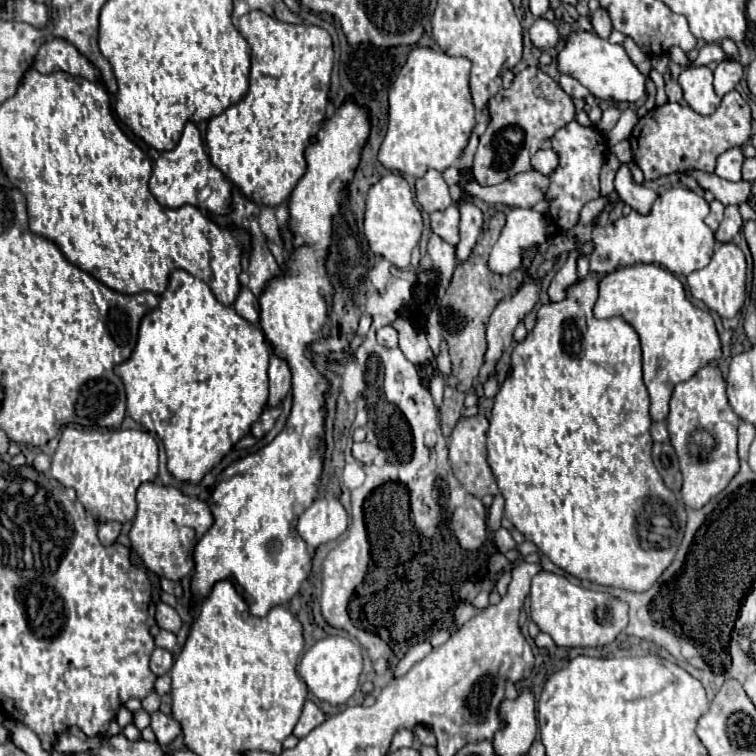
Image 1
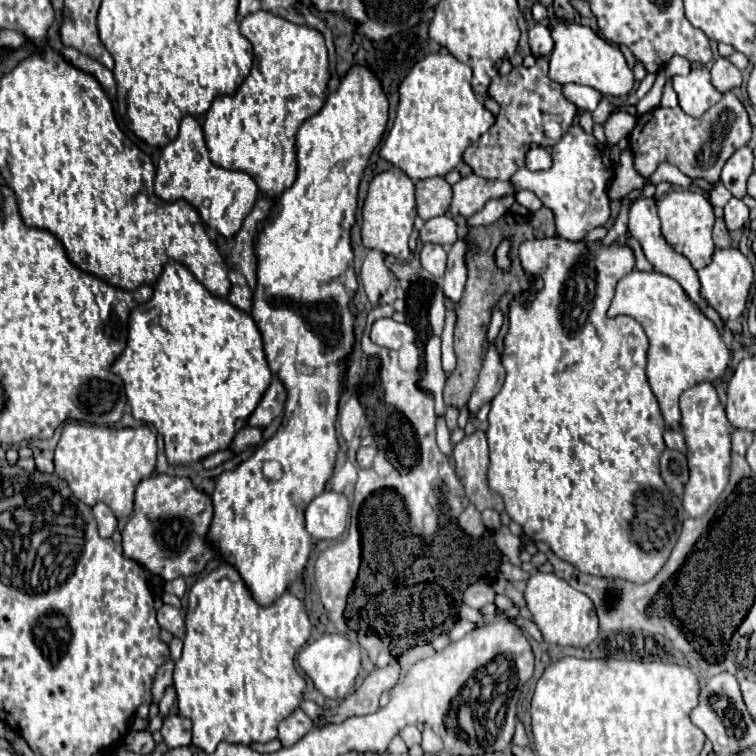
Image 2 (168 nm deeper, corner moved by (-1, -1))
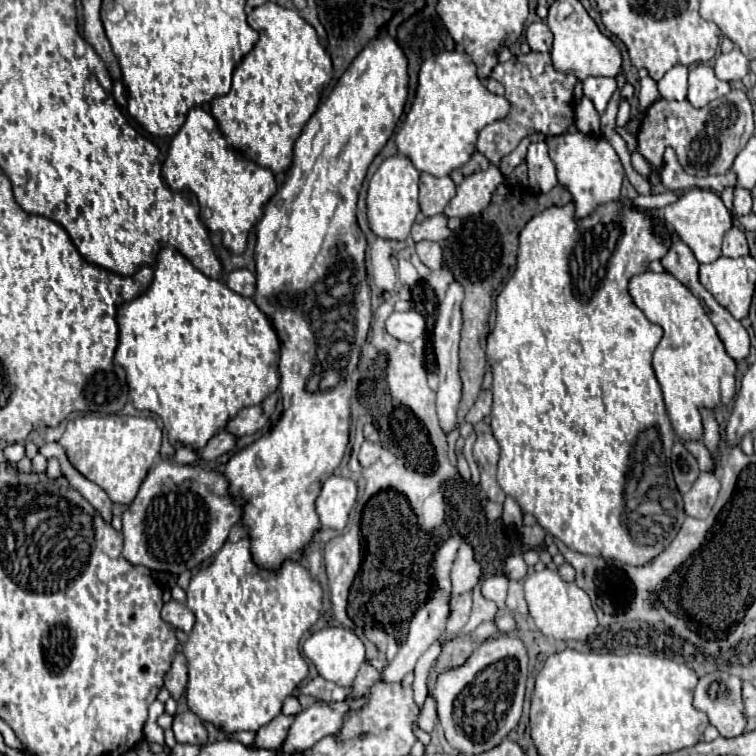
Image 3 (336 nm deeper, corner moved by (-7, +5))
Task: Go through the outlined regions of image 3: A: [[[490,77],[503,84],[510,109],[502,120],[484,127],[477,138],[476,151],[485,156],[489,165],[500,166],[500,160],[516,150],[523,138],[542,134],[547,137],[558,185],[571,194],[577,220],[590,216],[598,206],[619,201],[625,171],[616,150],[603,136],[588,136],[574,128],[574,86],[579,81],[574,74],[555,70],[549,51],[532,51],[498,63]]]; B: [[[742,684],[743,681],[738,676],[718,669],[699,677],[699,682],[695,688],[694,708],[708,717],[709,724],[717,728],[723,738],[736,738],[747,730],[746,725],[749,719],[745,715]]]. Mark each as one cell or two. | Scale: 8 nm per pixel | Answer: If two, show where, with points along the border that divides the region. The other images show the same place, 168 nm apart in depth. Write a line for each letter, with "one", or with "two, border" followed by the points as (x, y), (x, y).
A: two, border (574, 129), (569, 129), (557, 135), (546, 136)
B: one

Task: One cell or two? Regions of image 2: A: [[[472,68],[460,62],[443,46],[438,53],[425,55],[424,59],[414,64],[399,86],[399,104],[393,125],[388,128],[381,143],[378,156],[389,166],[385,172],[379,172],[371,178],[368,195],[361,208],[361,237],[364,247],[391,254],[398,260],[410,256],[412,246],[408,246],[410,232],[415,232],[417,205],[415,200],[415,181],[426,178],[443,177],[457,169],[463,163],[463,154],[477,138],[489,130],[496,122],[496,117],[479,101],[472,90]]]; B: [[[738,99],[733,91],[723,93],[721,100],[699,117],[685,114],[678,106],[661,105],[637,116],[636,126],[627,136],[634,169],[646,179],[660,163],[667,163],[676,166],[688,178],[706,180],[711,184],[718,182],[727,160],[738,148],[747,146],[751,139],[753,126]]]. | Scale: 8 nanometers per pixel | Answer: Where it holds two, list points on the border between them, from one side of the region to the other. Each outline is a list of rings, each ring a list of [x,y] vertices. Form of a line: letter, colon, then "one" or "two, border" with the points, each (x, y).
A: two, border (390, 166), (398, 167), (414, 181)
B: one

